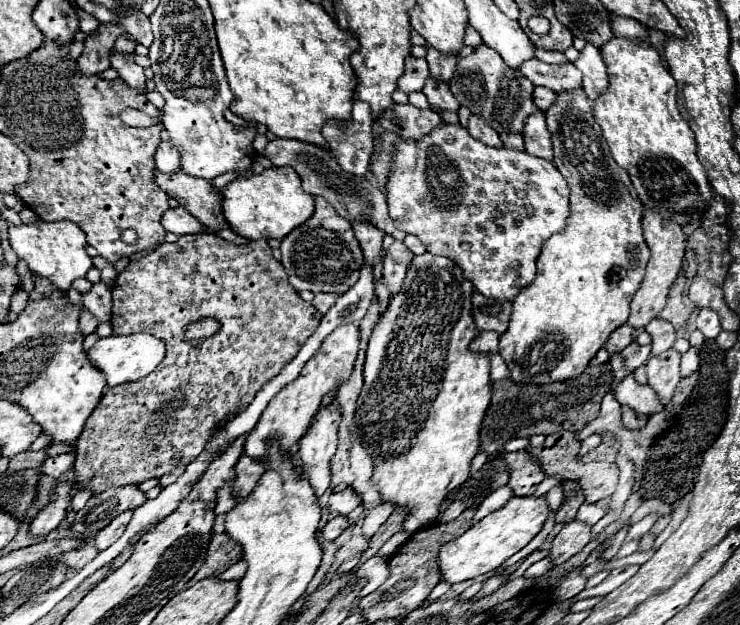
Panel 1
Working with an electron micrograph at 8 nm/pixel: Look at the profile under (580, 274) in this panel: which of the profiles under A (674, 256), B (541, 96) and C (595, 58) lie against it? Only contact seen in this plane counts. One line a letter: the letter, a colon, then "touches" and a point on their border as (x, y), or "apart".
A: touches (645, 266)
B: touches (552, 104)
C: touches (587, 96)

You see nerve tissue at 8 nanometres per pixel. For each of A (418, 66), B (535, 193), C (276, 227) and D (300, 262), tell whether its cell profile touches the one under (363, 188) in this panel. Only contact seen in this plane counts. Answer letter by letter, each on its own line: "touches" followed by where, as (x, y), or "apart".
A: apart
B: touches (388, 212)
C: touches (298, 176)
D: touches (333, 208)

